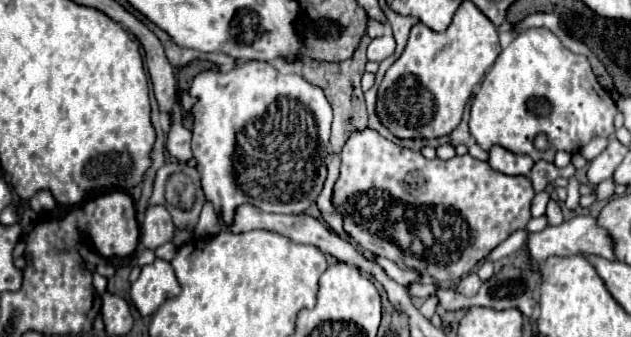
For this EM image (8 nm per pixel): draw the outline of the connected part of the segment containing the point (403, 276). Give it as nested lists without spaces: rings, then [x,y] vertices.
[[[375,257],[375,261],[377,261],[377,263],[385,269],[385,273],[387,273],[393,281],[397,281],[399,285],[409,285],[409,283],[421,279],[421,275],[419,275],[417,271],[413,271],[413,269],[401,269],[397,263],[393,263],[393,261],[385,259],[385,257]]]

